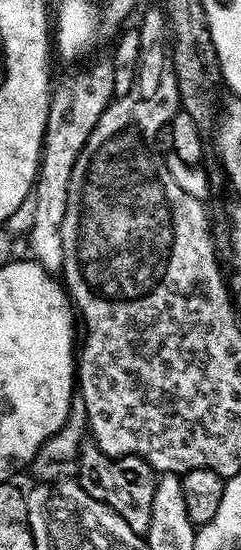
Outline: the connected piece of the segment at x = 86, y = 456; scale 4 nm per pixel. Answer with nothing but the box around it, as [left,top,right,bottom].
[78,442,157,534]

